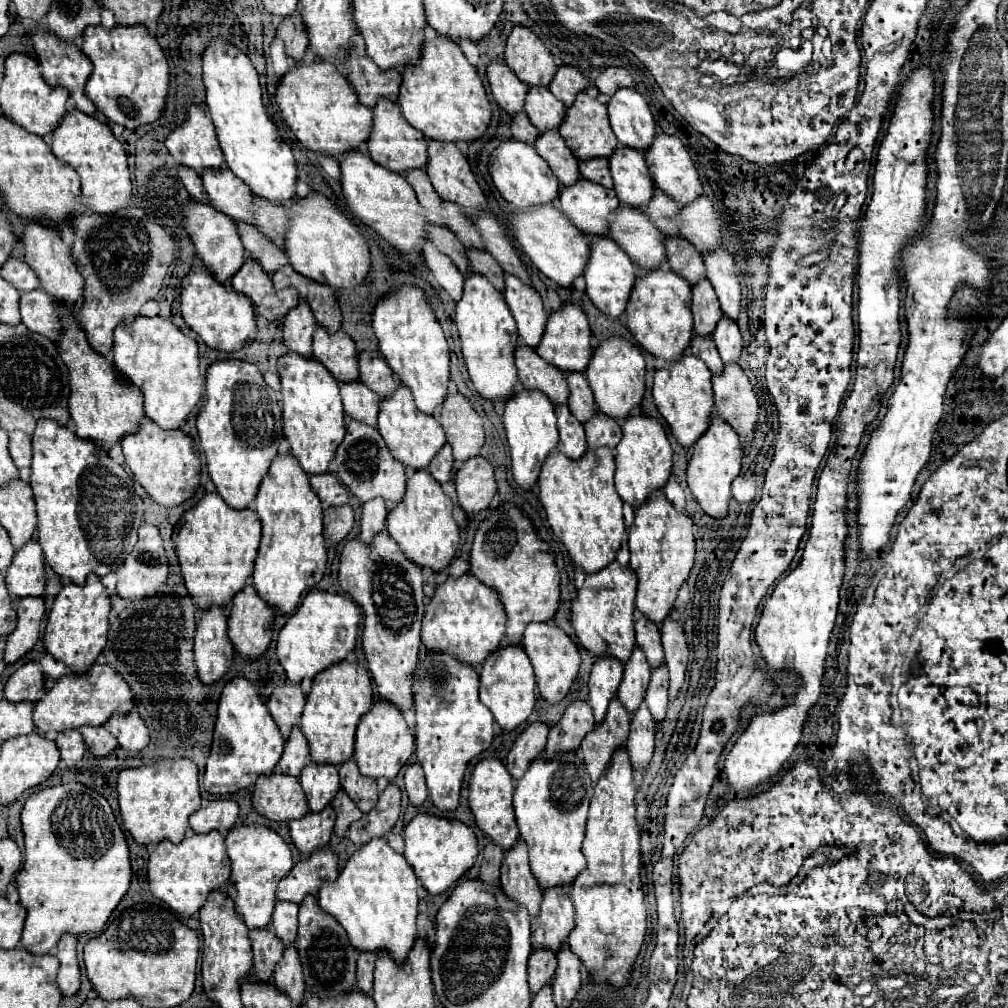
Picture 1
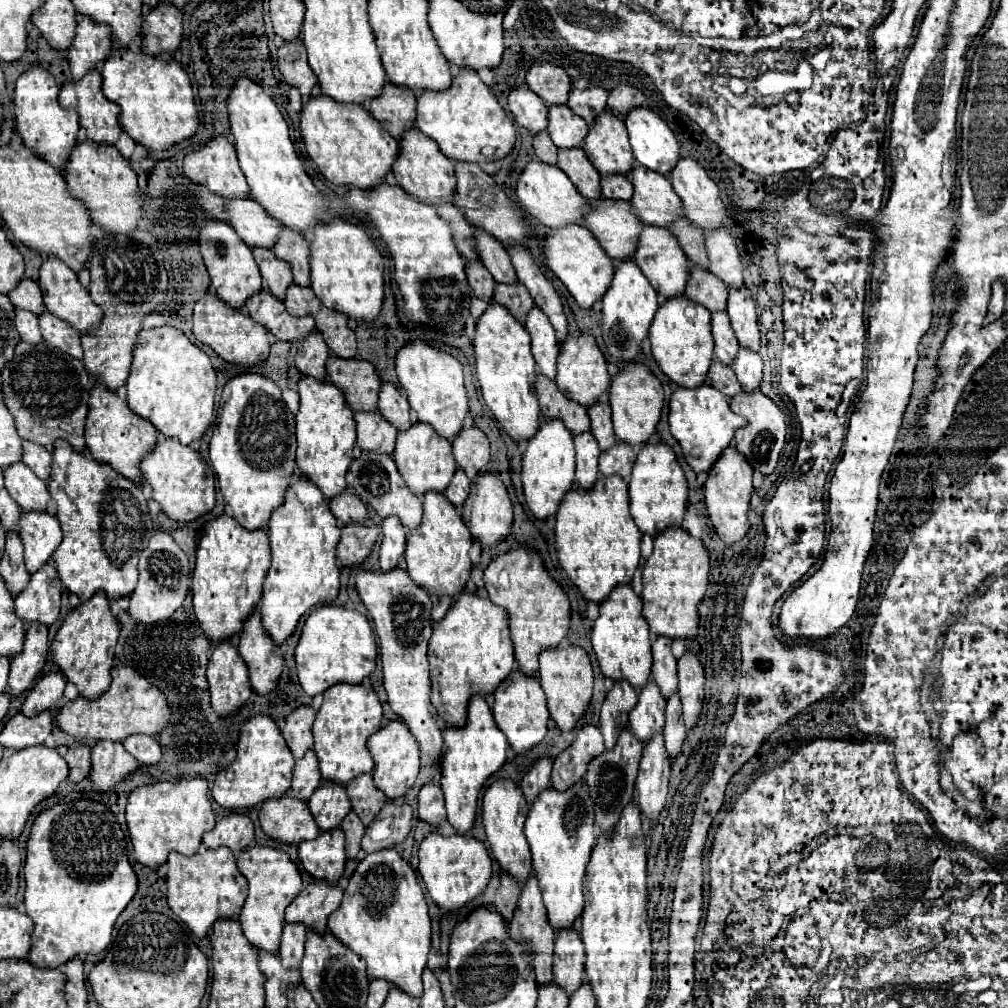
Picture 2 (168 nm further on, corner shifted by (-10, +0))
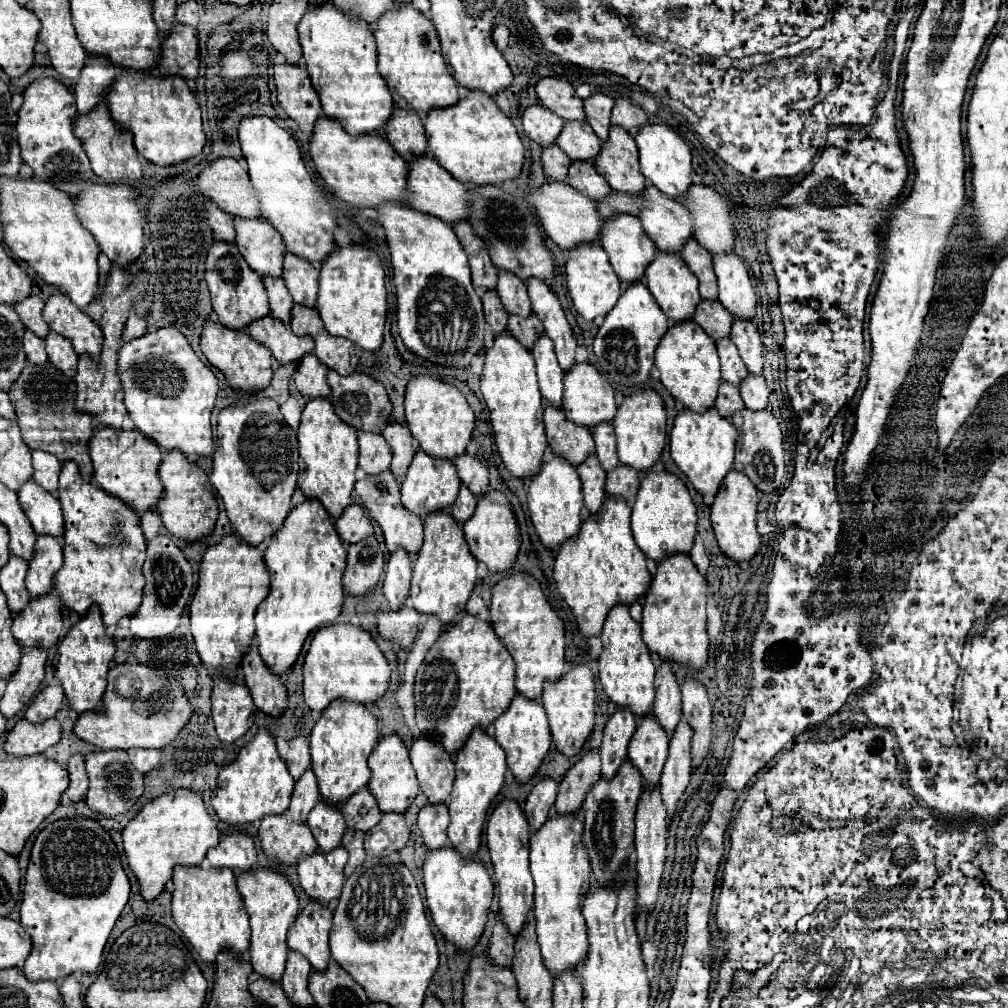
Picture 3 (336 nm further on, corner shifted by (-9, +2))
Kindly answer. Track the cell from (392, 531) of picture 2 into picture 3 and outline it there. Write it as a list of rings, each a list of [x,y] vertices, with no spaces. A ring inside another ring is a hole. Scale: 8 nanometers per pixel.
[[[397,548],[389,554],[387,572],[383,578],[383,594],[389,602],[389,608],[401,608],[411,584],[411,556]]]

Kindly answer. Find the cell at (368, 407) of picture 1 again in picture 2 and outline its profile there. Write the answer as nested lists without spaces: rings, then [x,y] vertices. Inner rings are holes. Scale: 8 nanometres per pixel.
[[[378,410],[374,412],[356,412],[356,432],[358,432],[358,448],[362,452],[378,452],[392,456],[398,432],[388,424]]]

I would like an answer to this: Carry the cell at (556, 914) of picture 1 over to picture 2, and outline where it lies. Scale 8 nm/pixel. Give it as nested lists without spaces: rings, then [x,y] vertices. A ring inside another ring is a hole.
[[[560,930],[554,944],[554,982],[570,996],[584,982],[584,946],[576,930]]]

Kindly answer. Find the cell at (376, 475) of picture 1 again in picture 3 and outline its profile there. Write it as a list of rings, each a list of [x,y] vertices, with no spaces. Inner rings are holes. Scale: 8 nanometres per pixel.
[[[391,470],[379,472],[377,476],[367,474],[365,478],[357,480],[355,482],[355,494],[361,498],[361,504],[369,510],[369,516],[379,522],[379,526],[383,530],[383,536],[385,536],[385,544],[387,544],[389,550],[405,548],[407,552],[413,552],[413,554],[419,552],[419,548],[423,544],[423,520],[419,520],[417,514],[409,512],[401,504],[399,484],[397,484],[397,478],[393,476]]]

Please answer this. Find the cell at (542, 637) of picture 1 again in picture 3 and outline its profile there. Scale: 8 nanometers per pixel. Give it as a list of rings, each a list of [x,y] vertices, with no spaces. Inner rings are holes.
[[[573,664],[567,674],[563,674],[559,680],[551,682],[547,680],[543,684],[543,706],[549,718],[551,736],[555,740],[555,746],[565,756],[579,754],[583,742],[593,730],[595,724],[595,678],[589,666],[585,664]]]

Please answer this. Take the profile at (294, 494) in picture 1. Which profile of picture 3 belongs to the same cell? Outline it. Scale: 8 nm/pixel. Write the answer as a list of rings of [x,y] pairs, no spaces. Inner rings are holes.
[[[305,498],[301,504],[297,504],[289,516],[285,518],[283,526],[271,536],[269,548],[265,550],[265,564],[269,568],[270,590],[267,598],[259,604],[255,624],[257,624],[257,650],[263,658],[263,662],[275,672],[275,674],[285,674],[293,662],[297,660],[305,638],[327,624],[333,624],[335,618],[341,612],[343,606],[343,568],[345,568],[345,546],[335,530],[335,524],[323,504],[317,498]]]

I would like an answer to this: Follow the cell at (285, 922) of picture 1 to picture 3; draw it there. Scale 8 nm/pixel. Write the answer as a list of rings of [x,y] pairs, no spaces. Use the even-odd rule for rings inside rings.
[[[289,950],[285,972],[281,978],[281,986],[297,1006],[311,1006],[313,1004],[313,998],[307,992],[309,972],[311,972],[311,964],[307,964],[307,958],[303,958],[295,950]]]

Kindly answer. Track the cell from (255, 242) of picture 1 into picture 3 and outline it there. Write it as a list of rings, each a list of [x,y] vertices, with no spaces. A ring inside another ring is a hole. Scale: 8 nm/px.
[[[263,276],[263,284],[267,288],[271,314],[283,322],[289,322],[293,298],[291,298],[285,282],[281,278],[275,278],[275,276]]]

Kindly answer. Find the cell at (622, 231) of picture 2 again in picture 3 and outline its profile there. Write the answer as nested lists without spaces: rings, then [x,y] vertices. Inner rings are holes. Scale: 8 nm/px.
[[[615,214],[615,216],[607,218],[603,222],[603,228],[601,228],[601,234],[599,234],[599,242],[601,242],[603,250],[609,256],[609,262],[613,266],[613,270],[617,272],[617,276],[623,282],[641,280],[643,272],[645,272],[645,266],[653,260],[655,250],[657,250],[655,244],[651,244],[651,238],[643,232],[643,226],[639,224],[639,218],[631,216],[631,214]]]

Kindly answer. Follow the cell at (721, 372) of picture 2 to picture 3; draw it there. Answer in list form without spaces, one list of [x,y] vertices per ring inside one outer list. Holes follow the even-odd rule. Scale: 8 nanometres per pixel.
[[[721,382],[719,394],[717,394],[717,400],[715,400],[715,408],[719,408],[719,412],[723,412],[723,416],[731,418],[731,414],[735,410],[743,408],[743,400],[739,396],[739,388],[735,384]]]

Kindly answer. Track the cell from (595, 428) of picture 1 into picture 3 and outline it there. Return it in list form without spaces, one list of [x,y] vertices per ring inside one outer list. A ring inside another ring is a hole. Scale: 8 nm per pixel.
[[[619,464],[611,472],[607,472],[607,492],[615,496],[623,496],[629,504],[635,500],[635,492],[639,488],[639,472],[627,464]]]

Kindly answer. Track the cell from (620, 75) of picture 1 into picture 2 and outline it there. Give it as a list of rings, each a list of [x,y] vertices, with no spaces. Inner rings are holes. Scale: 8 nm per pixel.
[[[620,84],[608,96],[608,108],[620,116],[624,116],[628,110],[636,106],[644,106],[644,94],[634,86]]]

